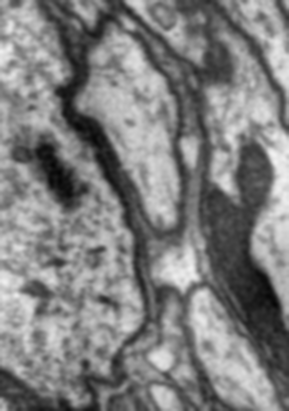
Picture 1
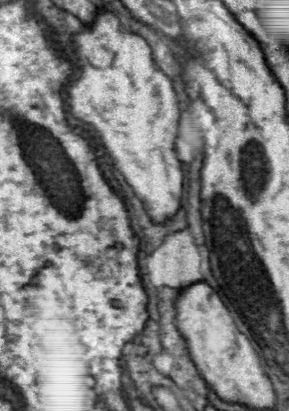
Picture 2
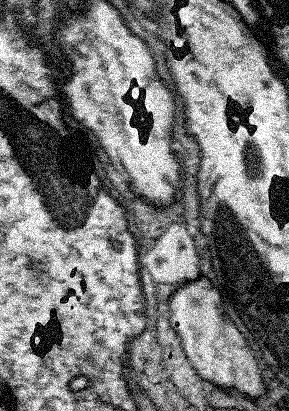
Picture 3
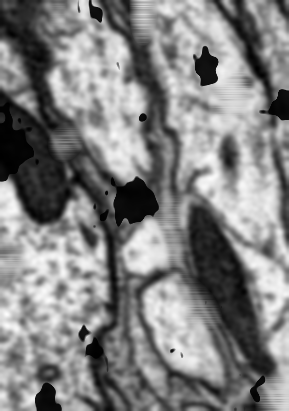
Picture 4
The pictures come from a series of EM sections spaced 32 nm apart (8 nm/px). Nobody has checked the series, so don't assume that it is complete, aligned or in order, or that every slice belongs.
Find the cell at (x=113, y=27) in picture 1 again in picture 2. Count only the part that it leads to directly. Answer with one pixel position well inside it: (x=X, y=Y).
(x=134, y=106)

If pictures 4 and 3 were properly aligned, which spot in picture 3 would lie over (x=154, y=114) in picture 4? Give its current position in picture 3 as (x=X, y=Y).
(x=175, y=120)

